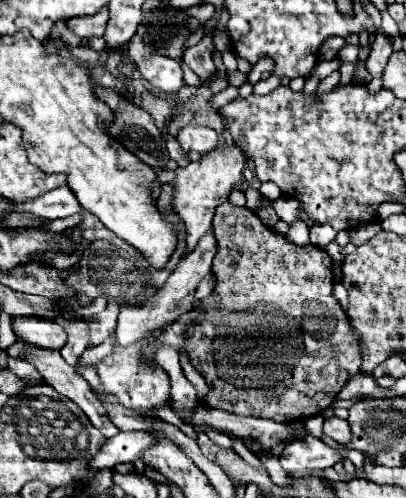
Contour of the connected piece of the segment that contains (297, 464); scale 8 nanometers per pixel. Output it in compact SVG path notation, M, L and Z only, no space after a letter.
M306 434L305 436L295 440L292 443L288 443L280 455L280 465L292 473L294 477L304 477L304 473L308 471L320 471L329 467L333 467L338 461L342 461L344 458L341 449L345 449L345 446L340 446L340 449L333 448L314 435Z

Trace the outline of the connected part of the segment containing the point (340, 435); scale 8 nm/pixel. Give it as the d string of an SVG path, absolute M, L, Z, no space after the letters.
M328 417L324 421L324 433L328 437L332 437L336 443L346 443L350 441L350 425L346 419L340 419L340 417Z

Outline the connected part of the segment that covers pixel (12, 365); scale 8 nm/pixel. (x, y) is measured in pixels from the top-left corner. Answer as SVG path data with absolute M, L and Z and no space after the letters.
M8 357L7 368L19 377L28 378L32 384L44 382L44 379L41 377L37 369L31 363L22 359Z

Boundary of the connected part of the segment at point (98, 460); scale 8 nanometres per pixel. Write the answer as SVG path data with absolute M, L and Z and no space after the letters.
M128 431L118 433L116 437L106 439L100 451L90 459L92 469L110 469L118 463L134 463L138 453L150 445L150 433L146 431Z

